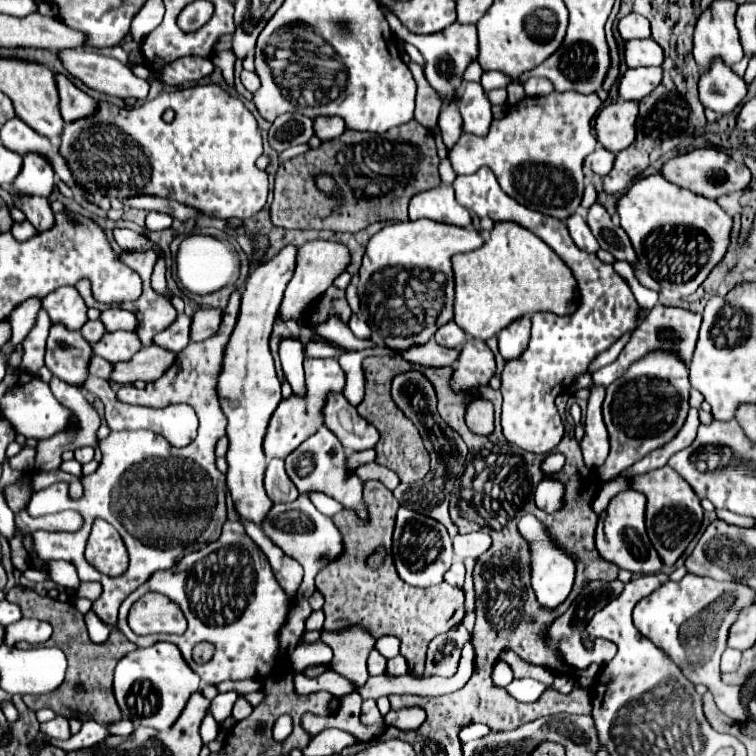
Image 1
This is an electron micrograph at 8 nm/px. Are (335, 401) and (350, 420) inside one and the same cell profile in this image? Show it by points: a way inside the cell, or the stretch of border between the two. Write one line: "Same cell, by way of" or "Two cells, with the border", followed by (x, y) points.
Same cell, by way of (345, 409)

